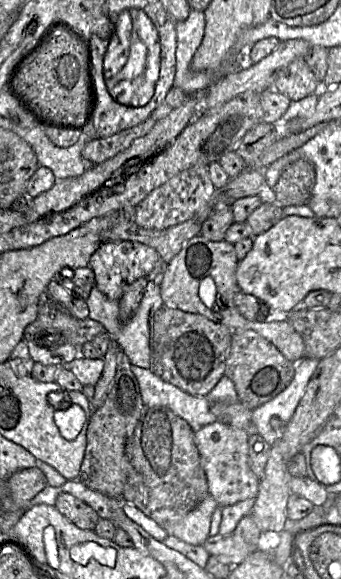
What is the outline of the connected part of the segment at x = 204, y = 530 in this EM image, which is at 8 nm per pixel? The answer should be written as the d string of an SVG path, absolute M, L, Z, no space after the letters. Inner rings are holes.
M208 494L193 510L181 519L161 525L168 535L175 536L193 545L202 545L210 536L210 521L218 507L215 499Z

